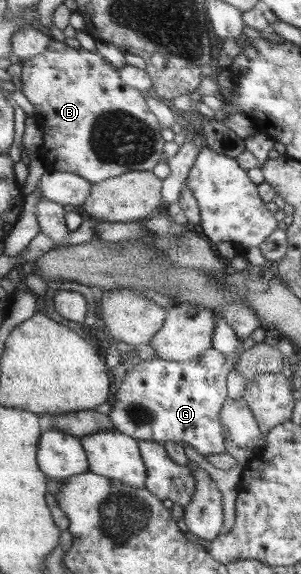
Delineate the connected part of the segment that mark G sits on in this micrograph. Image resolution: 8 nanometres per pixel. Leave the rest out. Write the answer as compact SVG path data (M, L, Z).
M213 347L192 361L170 361L160 358L144 360L127 369L120 387L114 387L114 403L109 413L118 432L138 440L166 445L170 441L188 445L200 455L221 454L224 451L218 411L227 399L224 381L233 368L230 357Z

